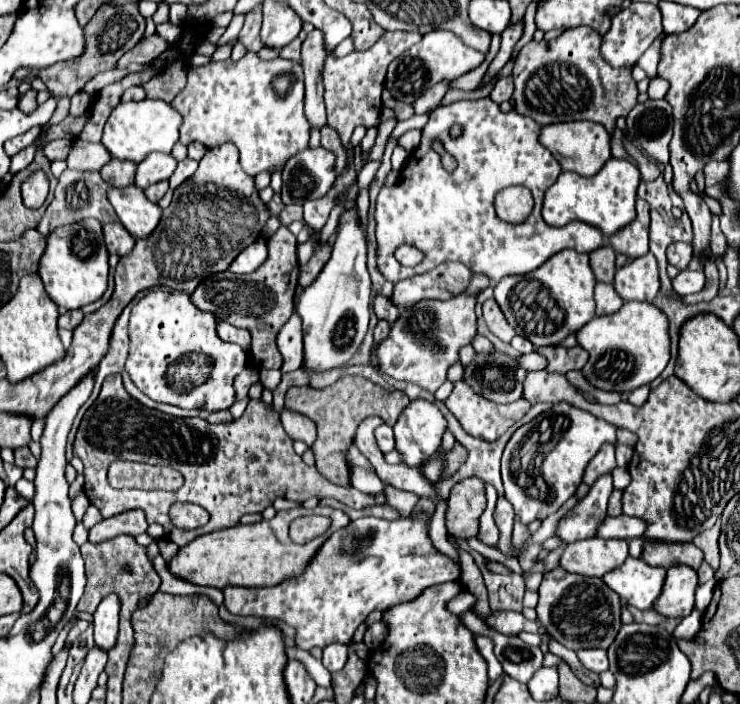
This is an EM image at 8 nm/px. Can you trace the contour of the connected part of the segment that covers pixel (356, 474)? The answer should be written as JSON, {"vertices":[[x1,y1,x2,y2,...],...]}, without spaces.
{"vertices":[[352,467,352,487,374,497,384,493,384,483,378,479,378,475,374,471,360,467]]}

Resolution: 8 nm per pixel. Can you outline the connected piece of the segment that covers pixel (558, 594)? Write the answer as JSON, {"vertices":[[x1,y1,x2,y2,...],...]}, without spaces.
{"vertices":[[552,569,544,575,540,585,540,601,536,605,538,621,542,627,564,647,578,651,600,647,608,649,620,631,620,597,602,583,600,577,584,577,576,573,568,573]]}

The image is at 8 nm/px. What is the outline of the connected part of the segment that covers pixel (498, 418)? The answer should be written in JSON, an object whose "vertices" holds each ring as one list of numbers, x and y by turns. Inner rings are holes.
{"vertices":[[456,381,454,383,454,391,450,393,450,397,446,399,446,407,456,415,456,419,462,423,462,427,474,435,474,437,480,437,484,441,496,441,500,435,504,435,508,431,508,427,512,427,518,419,522,419,526,415,526,411,530,409,530,403,524,401,524,399,518,399,514,403,494,403,494,401,488,401,484,399,482,395,474,393,472,387,464,381]]}

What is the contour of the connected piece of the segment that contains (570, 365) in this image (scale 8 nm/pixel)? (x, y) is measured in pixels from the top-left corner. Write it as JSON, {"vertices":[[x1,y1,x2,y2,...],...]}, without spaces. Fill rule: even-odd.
{"vertices":[[546,345,536,349,538,355,542,355,548,365,546,371,550,373,566,373,572,369,582,369,588,361,588,351,582,347,562,347,562,345]]}

